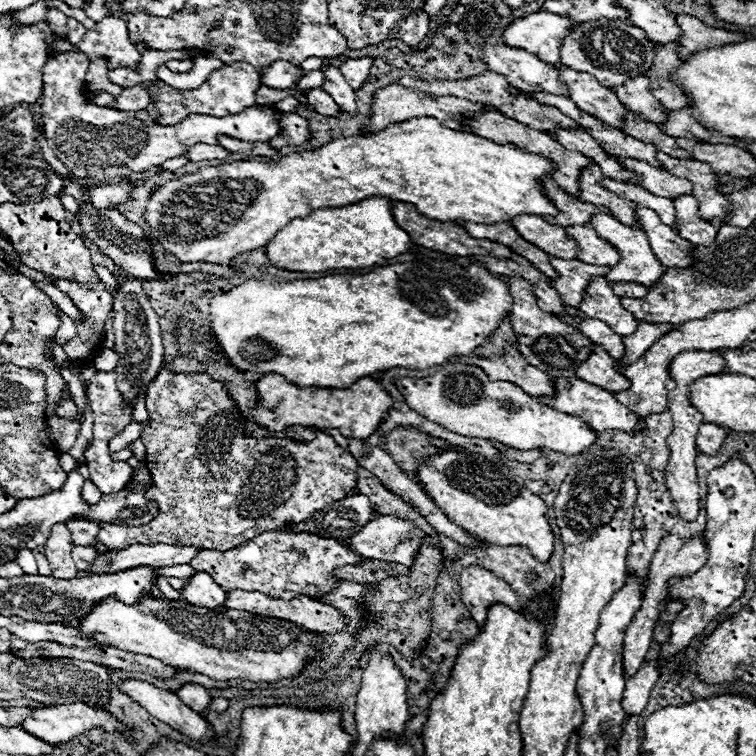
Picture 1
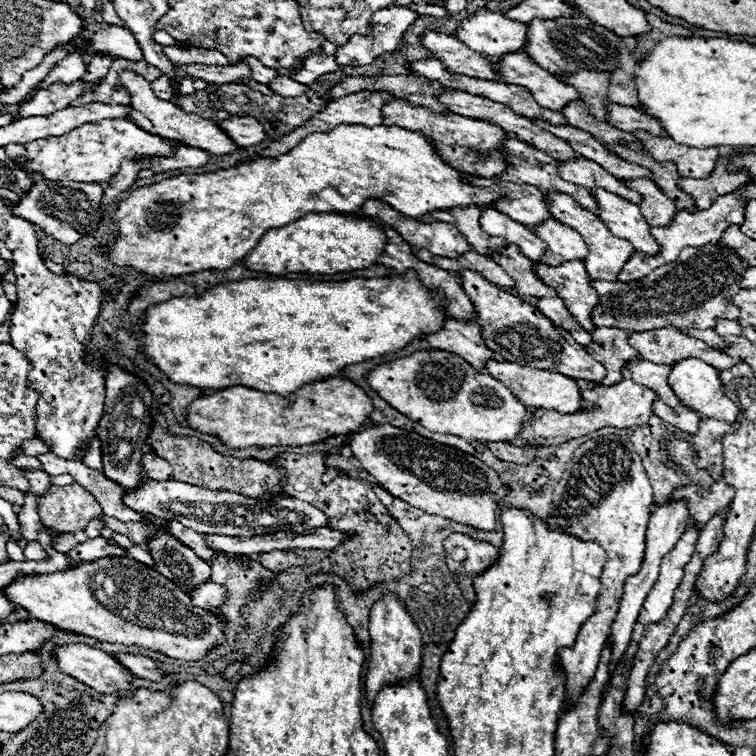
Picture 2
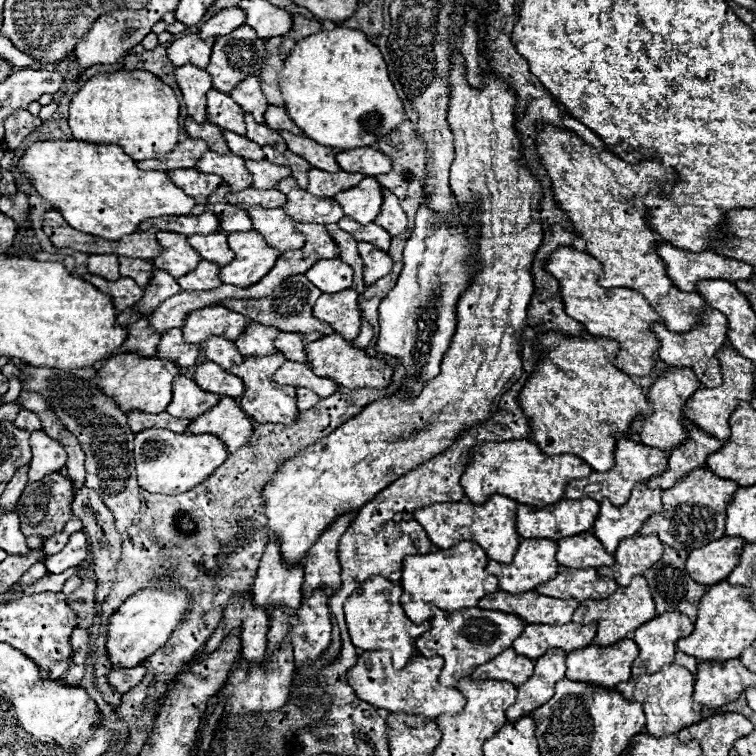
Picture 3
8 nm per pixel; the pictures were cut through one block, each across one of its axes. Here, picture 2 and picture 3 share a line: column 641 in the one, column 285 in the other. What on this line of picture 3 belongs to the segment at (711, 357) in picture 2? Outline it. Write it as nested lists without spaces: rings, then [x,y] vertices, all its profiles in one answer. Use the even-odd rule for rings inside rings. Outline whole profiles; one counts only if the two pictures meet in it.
[[[280,332],[278,338],[274,340],[276,348],[286,356],[286,360],[298,360],[306,362],[306,346],[314,340],[318,340],[320,334],[314,332],[310,336],[300,336],[298,332]]]

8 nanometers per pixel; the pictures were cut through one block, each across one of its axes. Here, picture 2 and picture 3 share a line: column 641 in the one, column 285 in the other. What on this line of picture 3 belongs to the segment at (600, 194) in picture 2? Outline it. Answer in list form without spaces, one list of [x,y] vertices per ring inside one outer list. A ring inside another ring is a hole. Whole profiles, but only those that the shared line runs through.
[[[254,206],[248,210],[254,230],[262,232],[266,242],[280,252],[296,250],[304,244],[304,236],[296,232],[296,222],[284,212],[284,208]]]

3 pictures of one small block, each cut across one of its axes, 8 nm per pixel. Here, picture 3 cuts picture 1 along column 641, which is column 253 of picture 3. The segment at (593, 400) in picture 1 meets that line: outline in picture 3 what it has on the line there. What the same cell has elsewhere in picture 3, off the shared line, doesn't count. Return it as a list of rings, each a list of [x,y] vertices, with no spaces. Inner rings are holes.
[[[222,396],[214,408],[210,408],[208,412],[192,420],[192,424],[188,426],[188,432],[214,434],[226,444],[228,452],[234,452],[250,438],[252,428],[254,428],[252,416],[248,416],[236,404],[234,398]]]

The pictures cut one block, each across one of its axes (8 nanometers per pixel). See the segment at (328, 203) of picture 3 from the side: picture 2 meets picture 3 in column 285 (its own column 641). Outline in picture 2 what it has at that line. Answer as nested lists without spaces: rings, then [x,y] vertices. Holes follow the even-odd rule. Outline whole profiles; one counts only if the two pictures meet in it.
[[[648,178],[624,180],[624,184],[632,190],[638,190],[644,196],[644,202],[640,204],[640,210],[646,216],[648,224],[668,226],[672,222],[672,218],[678,212],[676,202],[670,200],[668,196],[664,196],[664,192],[660,192],[660,188],[652,180],[648,180]]]

